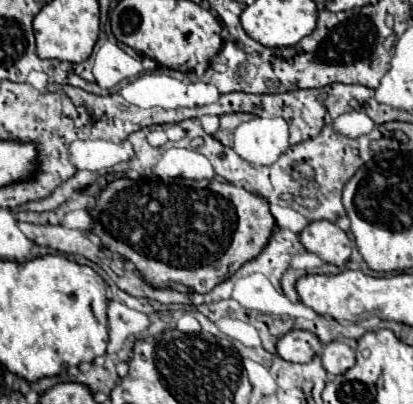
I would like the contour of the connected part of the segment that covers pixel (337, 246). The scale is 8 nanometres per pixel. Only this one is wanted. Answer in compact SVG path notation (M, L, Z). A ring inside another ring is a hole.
M328 220L310 222L300 232L300 242L308 252L318 254L324 262L342 268L352 254L352 242L344 230Z

